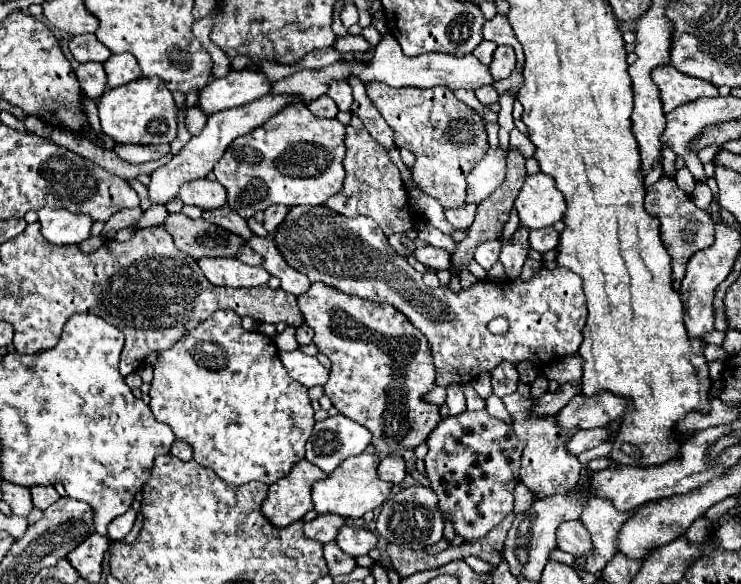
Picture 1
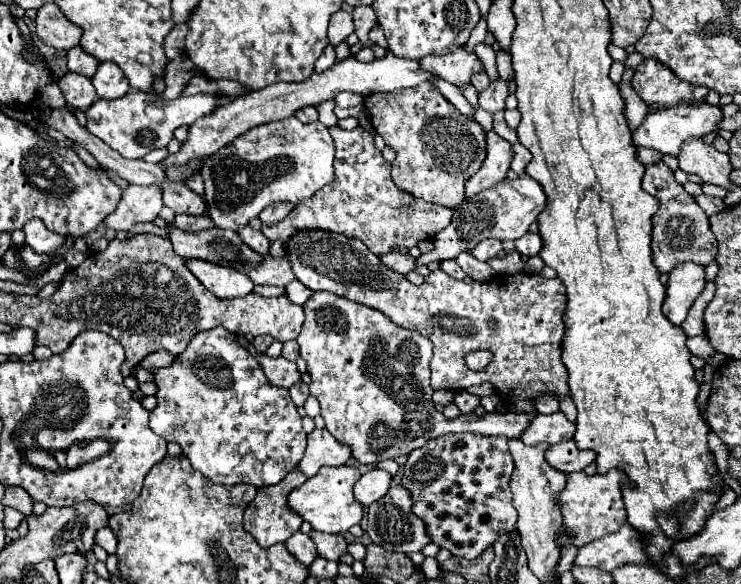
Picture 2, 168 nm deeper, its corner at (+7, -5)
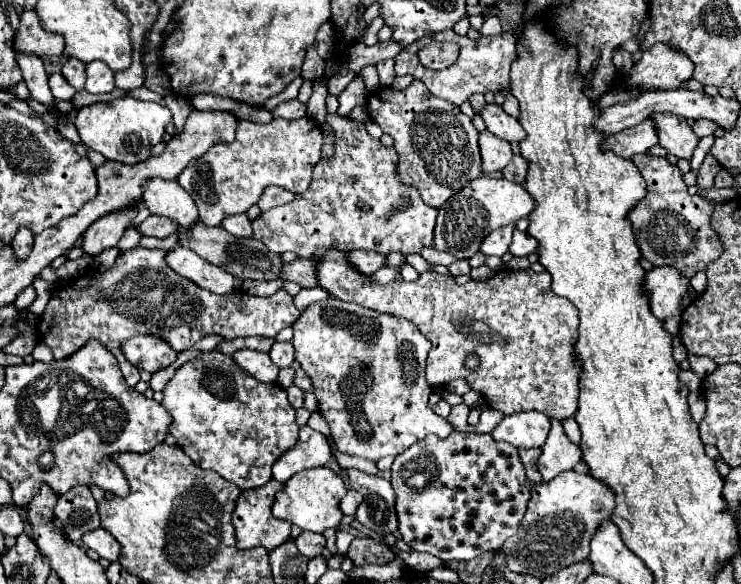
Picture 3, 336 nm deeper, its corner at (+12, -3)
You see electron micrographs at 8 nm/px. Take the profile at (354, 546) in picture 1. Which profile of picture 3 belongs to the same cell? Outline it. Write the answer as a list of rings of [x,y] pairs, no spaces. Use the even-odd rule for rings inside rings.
[[[302,531],[300,537],[296,537],[296,545],[300,549],[300,553],[304,553],[308,559],[322,555],[324,547],[326,547],[326,539],[322,533],[312,533],[312,531]]]

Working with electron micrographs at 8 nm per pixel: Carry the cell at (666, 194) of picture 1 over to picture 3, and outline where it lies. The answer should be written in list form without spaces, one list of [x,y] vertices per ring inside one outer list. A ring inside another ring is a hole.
[[[648,153],[634,155],[638,171],[648,183],[648,193],[642,203],[638,203],[628,219],[632,219],[632,229],[642,251],[642,257],[654,267],[670,265],[692,277],[696,271],[704,271],[706,265],[720,257],[718,235],[710,227],[712,205],[698,195],[690,195],[678,167],[670,165],[666,157],[652,157]]]

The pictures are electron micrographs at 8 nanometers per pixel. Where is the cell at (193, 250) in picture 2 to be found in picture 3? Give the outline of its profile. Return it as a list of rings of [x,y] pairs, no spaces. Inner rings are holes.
[[[196,223],[192,229],[182,231],[178,235],[178,245],[192,249],[208,263],[224,267],[228,273],[232,273],[240,279],[266,281],[266,279],[278,279],[280,277],[280,269],[282,269],[280,255],[268,251],[268,247],[264,247],[264,243],[260,243],[258,239],[236,239],[234,235],[228,235],[228,231],[224,231],[224,227],[208,227],[204,223]]]

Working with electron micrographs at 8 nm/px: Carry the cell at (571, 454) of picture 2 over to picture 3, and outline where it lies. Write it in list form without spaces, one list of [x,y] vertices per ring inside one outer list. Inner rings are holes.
[[[550,419],[550,421],[552,421],[552,429],[548,433],[548,439],[542,447],[542,455],[538,459],[538,471],[544,481],[550,481],[552,477],[572,469],[578,461],[582,461],[580,445],[572,443],[566,437],[560,419]]]

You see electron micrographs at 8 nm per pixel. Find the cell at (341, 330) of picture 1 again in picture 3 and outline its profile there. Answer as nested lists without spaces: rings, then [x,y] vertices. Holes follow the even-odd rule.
[[[328,297],[308,305],[292,329],[292,345],[296,351],[294,357],[312,379],[318,411],[330,425],[332,441],[340,453],[378,461],[386,455],[402,453],[412,443],[432,433],[438,437],[448,437],[456,431],[452,423],[438,417],[428,407],[428,399],[433,391],[426,380],[424,369],[430,341],[406,319],[380,315],[372,309],[360,307],[358,303],[346,303]]]

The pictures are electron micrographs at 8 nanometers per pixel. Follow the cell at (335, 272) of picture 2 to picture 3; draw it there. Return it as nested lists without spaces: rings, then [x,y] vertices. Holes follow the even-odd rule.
[[[336,247],[326,249],[324,255],[316,257],[314,269],[318,287],[328,291],[332,297],[412,321],[432,343],[432,355],[428,355],[426,365],[426,379],[432,387],[444,387],[454,379],[468,379],[470,387],[478,391],[492,409],[498,409],[504,415],[540,411],[548,417],[566,419],[576,413],[580,367],[576,367],[576,359],[572,359],[572,347],[578,335],[578,311],[572,303],[568,303],[568,299],[554,295],[550,287],[550,273],[534,273],[532,269],[502,269],[488,281],[468,281],[466,285],[458,285],[450,275],[426,271],[420,273],[416,281],[390,281],[380,285],[370,281],[370,275],[352,267],[348,251]],[[468,353],[476,353],[480,357],[480,367],[474,373],[464,367]]]

